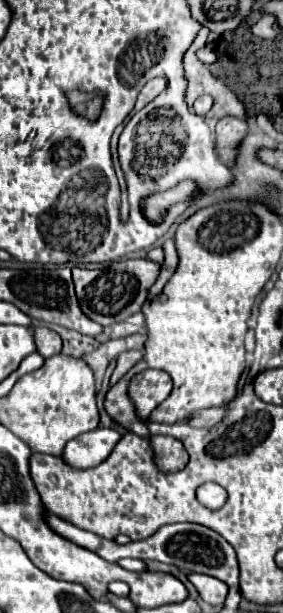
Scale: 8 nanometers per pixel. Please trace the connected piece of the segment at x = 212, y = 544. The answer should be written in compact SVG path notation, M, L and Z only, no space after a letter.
M46 512L46 522L52 526L52 530L62 534L64 538L70 538L78 546L84 546L84 548L96 552L98 556L102 556L108 562L118 562L122 558L158 560L158 562L164 562L164 564L174 564L182 572L200 572L200 574L214 576L214 578L226 582L228 586L238 586L236 552L232 550L232 546L218 532L214 532L208 526L202 526L202 524L168 524L168 526L162 526L156 534L152 534L146 540L136 540L136 542L130 542L126 546L120 546L114 540L106 540L106 538L100 538L100 536L96 536L92 532L80 530L80 528L56 518L50 512Z

